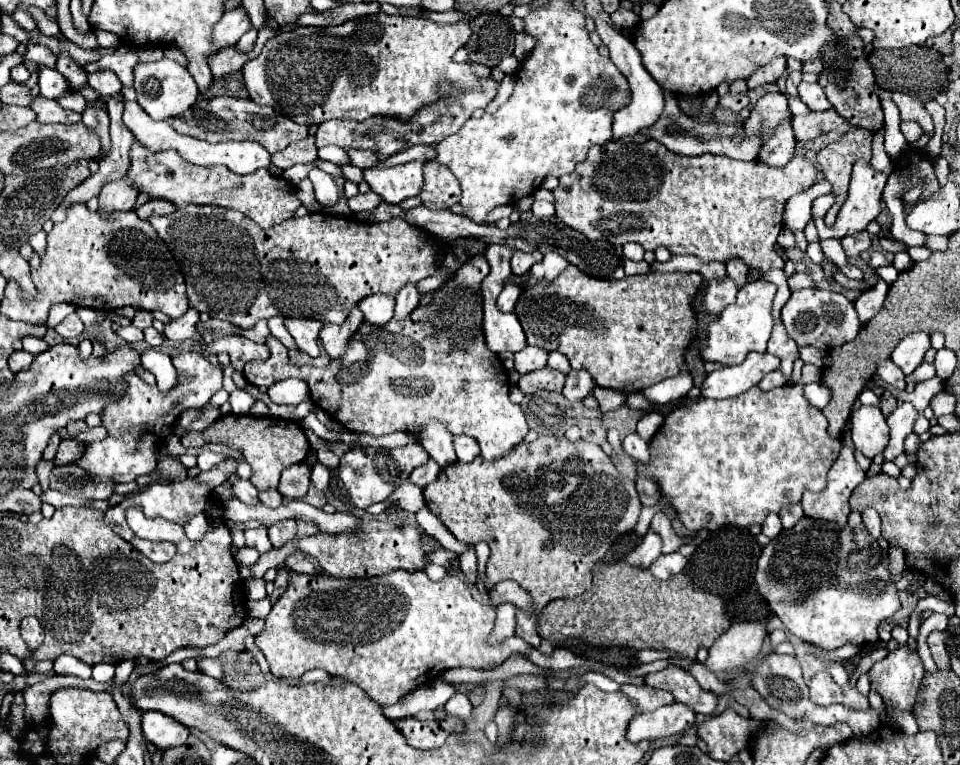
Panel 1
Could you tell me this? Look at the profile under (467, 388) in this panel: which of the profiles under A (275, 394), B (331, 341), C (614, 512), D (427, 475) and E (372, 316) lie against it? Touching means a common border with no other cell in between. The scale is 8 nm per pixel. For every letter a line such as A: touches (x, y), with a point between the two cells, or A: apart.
A: touches (305, 382)
B: touches (347, 341)
C: touches (502, 456)
D: apart
E: touches (376, 324)

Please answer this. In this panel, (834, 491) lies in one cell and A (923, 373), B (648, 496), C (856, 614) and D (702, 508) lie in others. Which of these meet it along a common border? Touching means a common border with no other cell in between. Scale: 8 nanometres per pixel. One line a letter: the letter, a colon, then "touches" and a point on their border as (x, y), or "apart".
A: apart
B: apart
C: touches (826, 520)
D: touches (826, 477)

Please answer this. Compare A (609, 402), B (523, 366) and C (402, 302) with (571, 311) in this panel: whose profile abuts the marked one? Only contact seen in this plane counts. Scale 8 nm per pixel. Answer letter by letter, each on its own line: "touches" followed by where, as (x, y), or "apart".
A: touches (612, 388)
B: touches (538, 346)
C: apart

